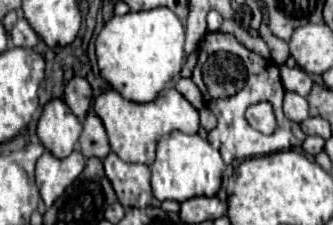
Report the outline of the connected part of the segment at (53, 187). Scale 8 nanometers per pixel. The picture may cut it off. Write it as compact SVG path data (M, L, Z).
M74 150L68 158L62 158L62 160L54 158L50 152L44 152L36 160L34 176L46 208L50 208L54 200L62 196L62 192L76 180L76 176L84 170L84 164L86 160L78 150Z

